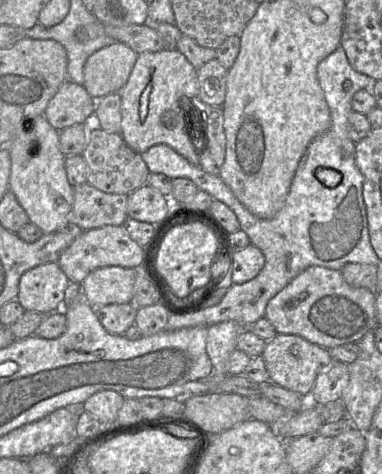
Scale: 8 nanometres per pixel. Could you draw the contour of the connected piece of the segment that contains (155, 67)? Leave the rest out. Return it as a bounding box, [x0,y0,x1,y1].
[120,48,202,165]

